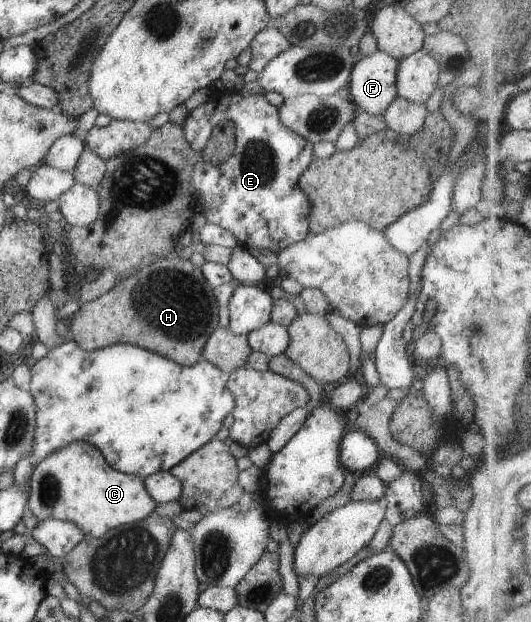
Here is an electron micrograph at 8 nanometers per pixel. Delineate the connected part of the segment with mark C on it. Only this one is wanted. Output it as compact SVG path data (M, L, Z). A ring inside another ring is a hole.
M71 441L35 465L26 502L37 521L69 521L79 531L83 529L81 533L91 539L101 537L109 529L141 521L156 506L155 501L145 493L141 478L115 471L107 465L99 449L85 441Z

